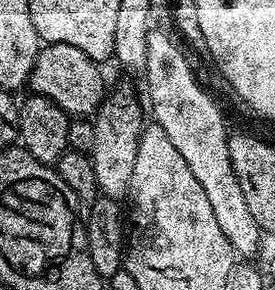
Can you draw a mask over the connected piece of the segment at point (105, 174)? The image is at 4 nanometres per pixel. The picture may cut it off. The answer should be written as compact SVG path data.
M116 89L107 94L95 114L94 147L91 151L94 175L98 175L98 187L105 197L124 199L130 188L130 175L134 175L134 159L138 159L140 133L144 130L146 118L140 110L140 101L128 89Z

